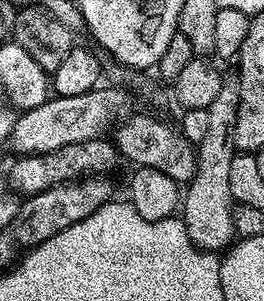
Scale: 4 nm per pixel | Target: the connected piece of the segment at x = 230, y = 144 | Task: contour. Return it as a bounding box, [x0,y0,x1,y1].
[182,81,239,251]

